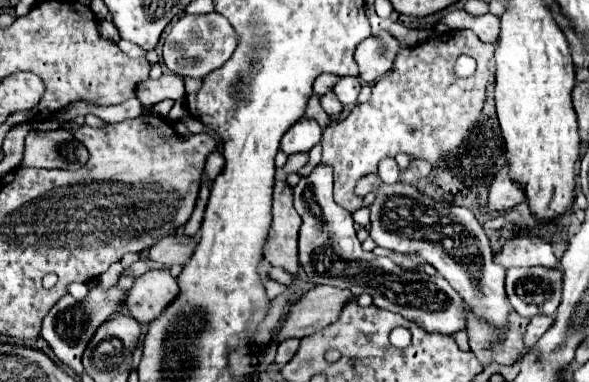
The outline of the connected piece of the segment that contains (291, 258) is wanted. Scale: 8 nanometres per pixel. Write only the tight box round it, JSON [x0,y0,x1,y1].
[263,182,301,276]

